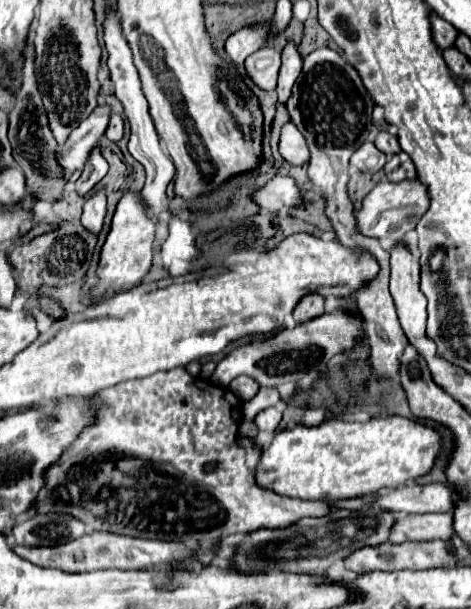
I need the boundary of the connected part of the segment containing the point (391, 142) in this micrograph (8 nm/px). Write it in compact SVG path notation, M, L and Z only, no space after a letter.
M379 132L379 134L375 136L375 146L377 146L381 152L385 152L389 158L391 158L393 154L399 154L399 152L401 152L401 146L399 146L399 142L397 142L397 136L393 136L393 134L389 134L389 132Z

